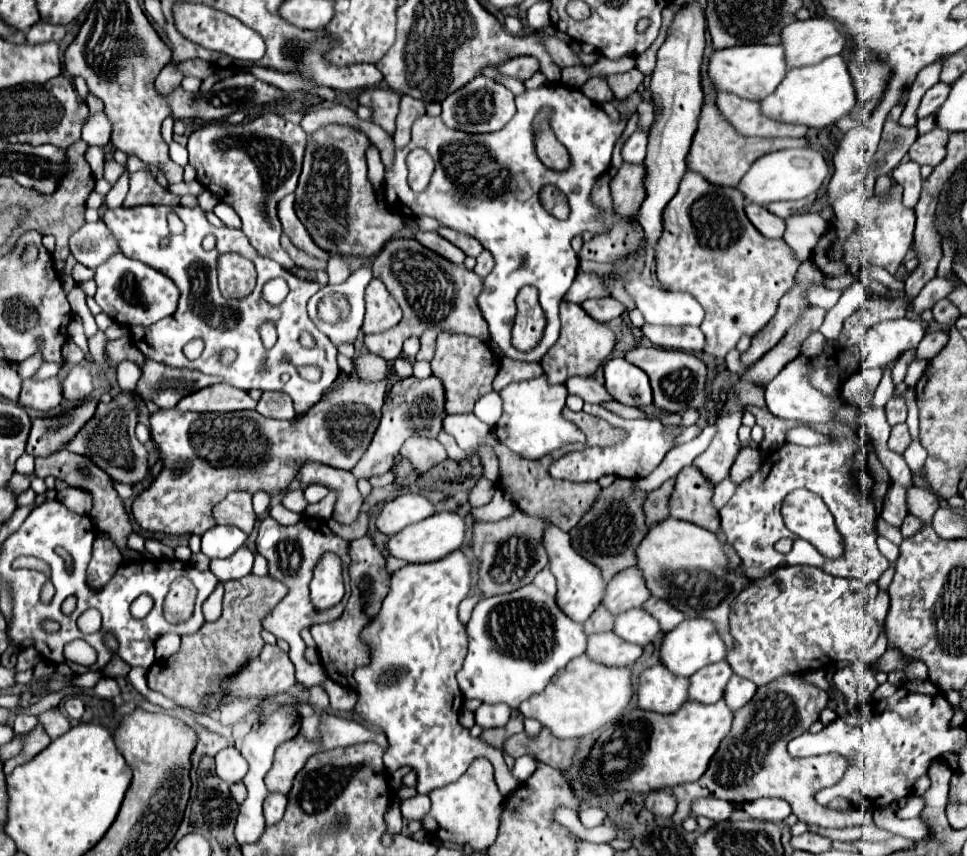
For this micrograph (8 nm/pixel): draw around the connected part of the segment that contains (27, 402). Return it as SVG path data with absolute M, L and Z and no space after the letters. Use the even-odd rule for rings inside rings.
M49 378L43 382L23 380L23 390L19 396L19 404L25 408L33 408L37 412L47 412L59 406L63 400L61 382L57 378Z

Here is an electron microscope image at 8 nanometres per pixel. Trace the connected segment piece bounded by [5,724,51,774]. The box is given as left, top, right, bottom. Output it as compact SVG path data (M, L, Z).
M37 724L37 728L33 732L25 734L25 746L23 746L21 754L17 754L15 758L11 758L11 760L5 762L5 774L11 774L13 768L17 768L17 766L29 762L31 758L35 758L49 742L51 742L51 738L47 736L45 728L41 724Z

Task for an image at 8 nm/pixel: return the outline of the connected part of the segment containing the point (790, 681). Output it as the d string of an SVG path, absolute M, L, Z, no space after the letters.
M785 674L765 686L759 686L757 696L753 696L753 700L745 704L745 708L739 708L735 712L729 736L721 740L717 752L713 754L713 760L709 762L707 772L699 780L675 786L671 790L671 794L677 798L677 812L673 814L673 822L683 822L687 818L691 802L695 798L713 796L727 802L743 804L763 796L773 796L787 800L793 814L805 824L817 824L825 828L871 824L869 820L853 818L853 814L849 812L843 812L843 820L831 820L831 808L819 806L813 800L813 796L821 788L833 786L843 778L849 760L845 760L839 754L825 754L817 758L793 758L787 752L787 742L807 732L809 726L819 720L819 714L827 706L827 700L829 696L825 690L811 686L793 674Z

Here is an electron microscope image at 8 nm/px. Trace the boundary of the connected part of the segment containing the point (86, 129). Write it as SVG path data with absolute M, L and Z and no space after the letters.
M103 112L97 114L89 114L85 124L83 124L83 140L89 146L107 146L109 144L109 132L111 132L111 124L107 120L107 116Z

